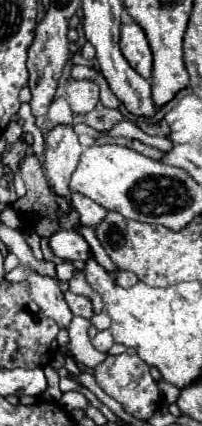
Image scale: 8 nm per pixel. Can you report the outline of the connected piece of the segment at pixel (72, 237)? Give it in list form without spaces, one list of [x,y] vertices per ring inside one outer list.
[[[58,231],[48,239],[52,253],[64,261],[86,261],[90,257],[90,247],[84,237],[76,231]]]

